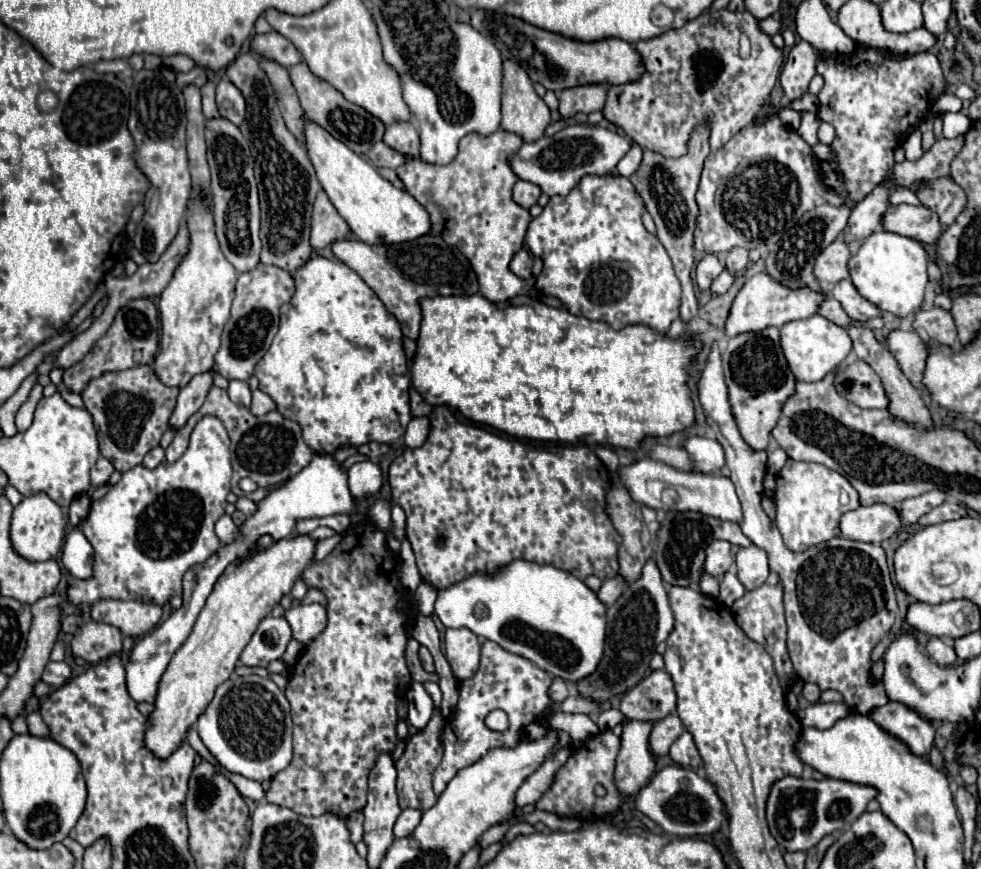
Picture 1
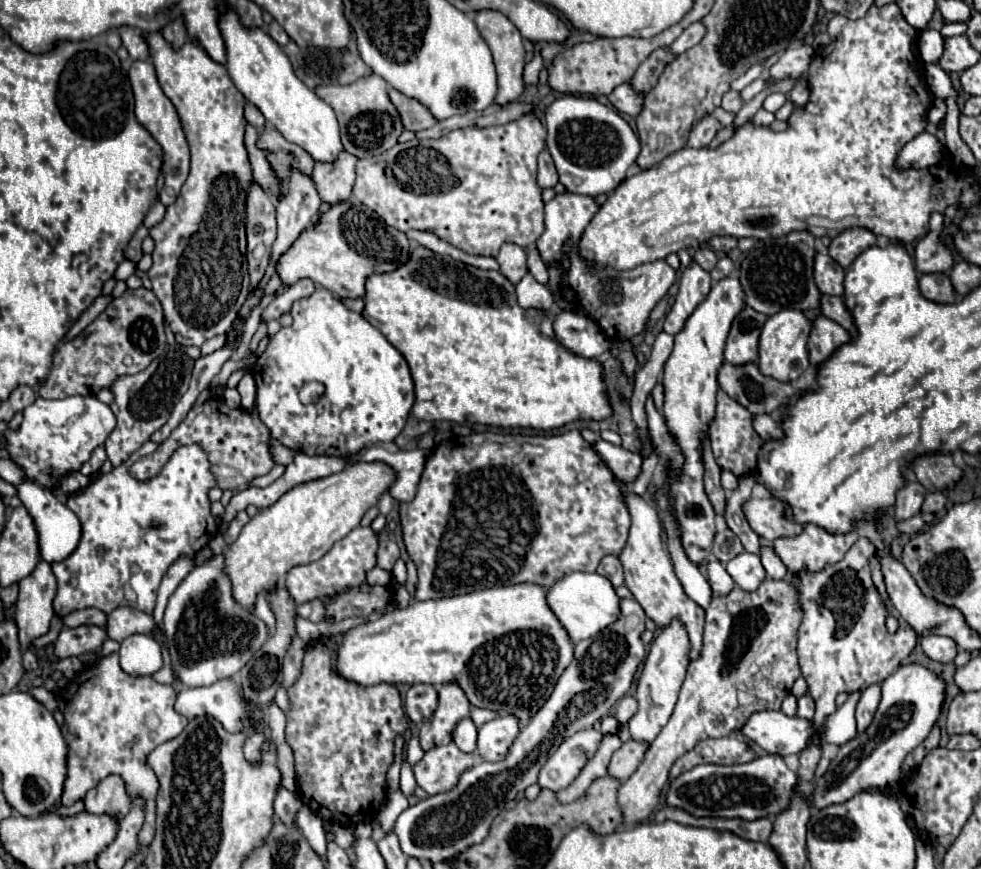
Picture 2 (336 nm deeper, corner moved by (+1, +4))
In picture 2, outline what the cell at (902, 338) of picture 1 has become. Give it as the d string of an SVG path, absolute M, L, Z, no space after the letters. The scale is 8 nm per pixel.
M821 296L821 306L819 306L821 314L835 320L837 324L841 324L847 332L853 334L853 318L849 316L849 312L845 312L845 304L841 296Z

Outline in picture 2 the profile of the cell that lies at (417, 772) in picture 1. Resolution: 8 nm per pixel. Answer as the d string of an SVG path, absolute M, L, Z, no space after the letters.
M445 684L439 688L439 706L437 712L421 726L419 742L423 750L431 750L435 746L449 744L453 740L453 730L459 720L467 718L471 712L469 700L465 700L465 692L457 684Z

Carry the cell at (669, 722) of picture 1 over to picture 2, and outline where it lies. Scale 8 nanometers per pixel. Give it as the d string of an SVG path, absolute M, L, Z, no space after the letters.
M635 740L625 742L611 756L611 762L609 762L609 768L607 768L607 776L615 778L619 782L625 782L637 770L637 764L641 764L641 756L645 754L647 746L649 744L637 744Z

